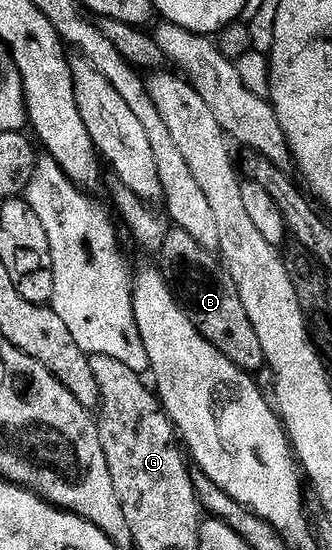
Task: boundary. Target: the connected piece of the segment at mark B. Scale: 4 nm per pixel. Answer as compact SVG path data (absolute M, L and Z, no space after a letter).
M178 227L166 230L159 258L159 270L166 285L173 290L177 304L185 310L191 325L199 329L202 337L211 341L211 345L241 371L257 373L260 367L264 368L263 345L259 345L255 325L251 325L251 317L247 317L247 309L243 309L243 301L239 301L239 289L235 289L235 281L225 272L220 258L203 249L191 233L183 233Z

